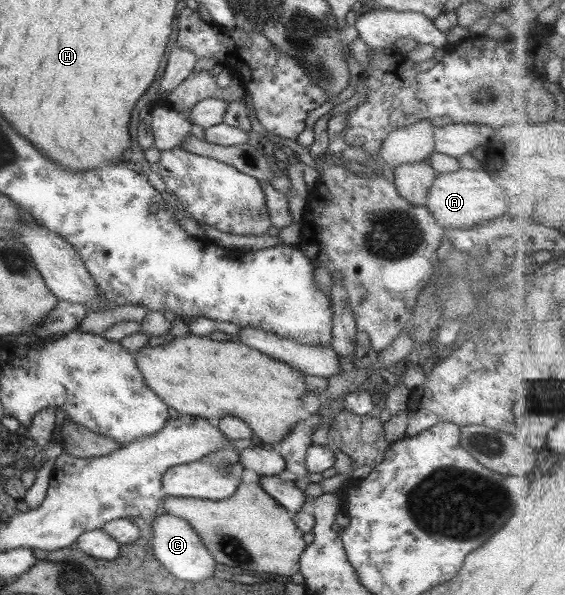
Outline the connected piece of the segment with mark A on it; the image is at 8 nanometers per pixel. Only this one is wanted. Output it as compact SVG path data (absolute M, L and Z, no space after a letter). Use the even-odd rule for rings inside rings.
M459 168L451 173L437 173L428 189L426 208L444 230L470 228L484 220L506 215L506 192L502 192L484 168Z

